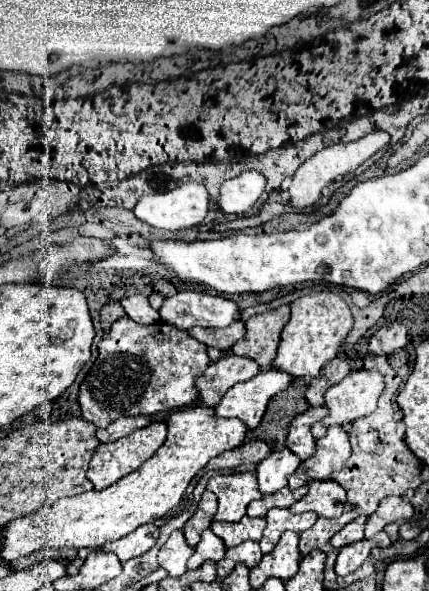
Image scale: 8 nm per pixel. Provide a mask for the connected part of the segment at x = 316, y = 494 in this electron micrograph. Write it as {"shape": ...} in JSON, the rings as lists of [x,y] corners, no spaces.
{"shape":[[[332,479],[308,483],[308,495],[290,507],[292,513],[314,511],[320,517],[340,517],[346,503],[346,491]]]}

